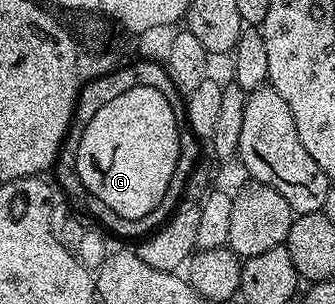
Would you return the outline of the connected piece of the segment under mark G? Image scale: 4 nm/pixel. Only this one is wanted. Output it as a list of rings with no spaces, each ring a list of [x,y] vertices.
[[[129,86],[115,100],[110,100],[110,104],[102,104],[102,108],[94,112],[90,124],[86,124],[86,132],[82,132],[82,140],[74,152],[76,174],[81,184],[92,193],[91,197],[118,212],[118,216],[127,218],[146,216],[146,212],[158,208],[170,185],[170,176],[174,176],[174,164],[178,164],[179,155],[174,111],[162,92],[154,92],[154,88],[145,86]]]

